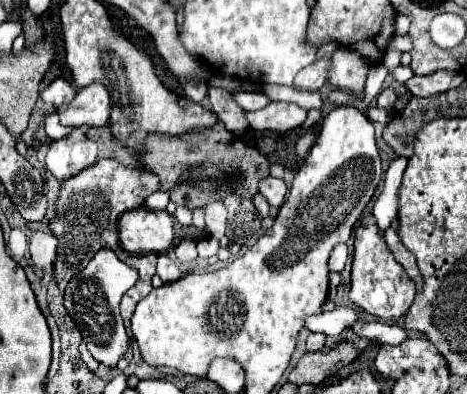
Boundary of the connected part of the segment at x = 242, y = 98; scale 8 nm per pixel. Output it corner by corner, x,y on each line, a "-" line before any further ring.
235,93
235,101
245,109
245,111
257,111
263,109
269,103
269,97
265,93

